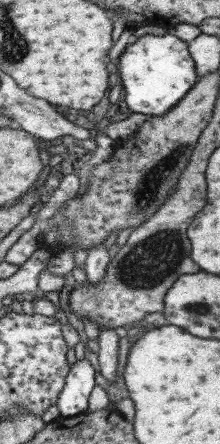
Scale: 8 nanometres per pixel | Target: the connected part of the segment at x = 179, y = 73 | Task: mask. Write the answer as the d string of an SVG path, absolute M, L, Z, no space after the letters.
M171 34L141 35L135 42L123 49L123 53L117 60L117 71L123 89L121 106L127 107L132 113L143 113L148 116L162 116L165 112L169 112L169 109L173 109L179 103L179 99L197 81L197 69L187 50L187 43Z

